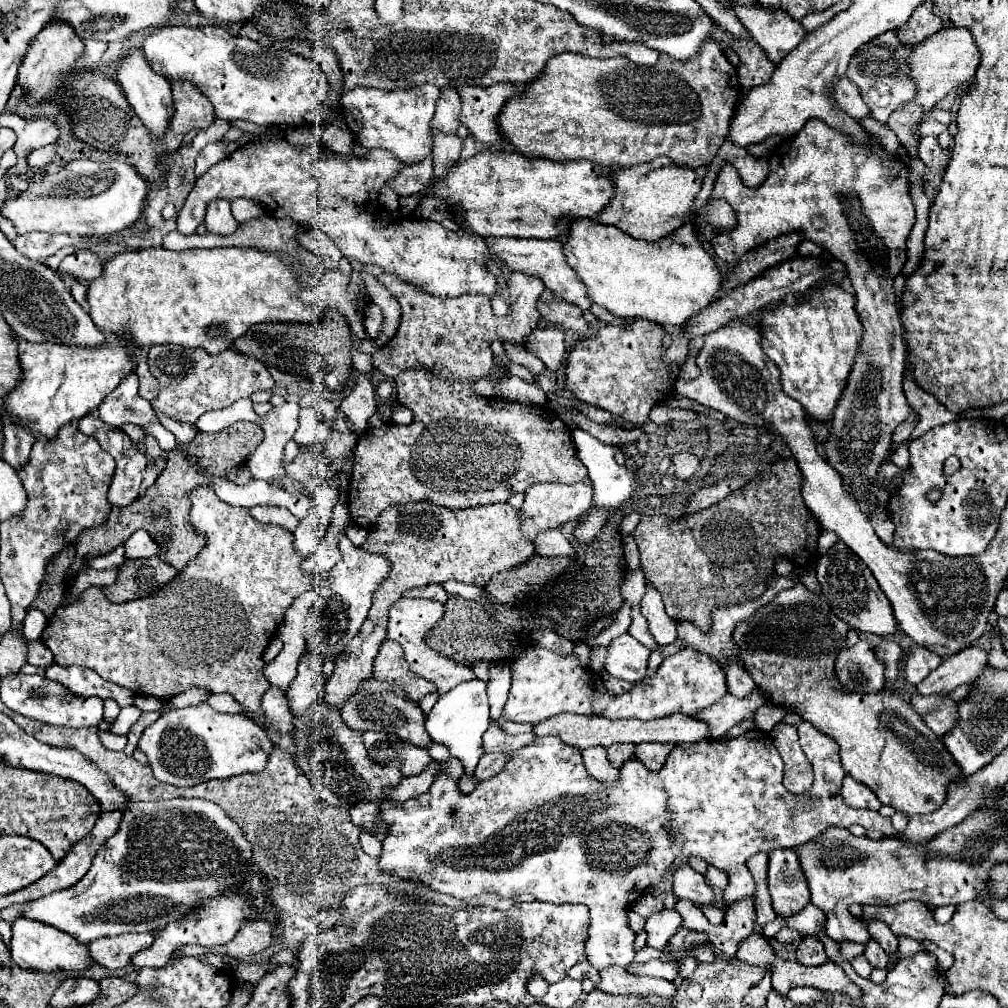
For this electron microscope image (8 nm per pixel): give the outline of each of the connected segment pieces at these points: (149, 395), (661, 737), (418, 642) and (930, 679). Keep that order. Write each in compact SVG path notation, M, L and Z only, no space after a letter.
M144 361L138 363L136 373L138 373L138 377L140 377L140 395L142 395L144 399L148 399L148 401L156 399L156 395L158 395L158 381L156 381L156 377L150 373L150 369L148 369L148 365L146 365Z
M562 713L558 717L546 719L534 727L534 733L538 737L544 735L558 735L564 743L576 747L576 749L586 749L592 745L604 745L610 747L614 743L644 743L644 741L658 741L658 743L696 743L700 739L708 739L708 727L702 721L696 721L688 715L676 713L670 717L654 719L654 721L640 721L640 719L626 719L626 721L610 721L604 717L582 717L582 715L572 715L572 713Z
M398 599L392 605L392 609L388 613L388 639L402 645L402 649L406 653L406 661L410 663L410 669L414 673L418 673L420 677L432 681L436 685L438 695L444 695L446 691L450 691L452 687L456 687L462 681L476 679L470 665L460 665L454 659L438 653L438 649L430 649L430 645L426 645L426 635L418 635L418 599Z
M968 647L958 655L946 659L938 669L926 677L926 695L950 693L958 685L974 683L988 665L988 653L980 647Z

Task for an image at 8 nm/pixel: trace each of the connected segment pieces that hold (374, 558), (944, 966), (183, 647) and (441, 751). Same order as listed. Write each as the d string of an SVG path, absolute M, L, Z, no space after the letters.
M346 535L340 539L342 559L328 571L326 581L320 585L322 607L318 611L314 633L306 635L306 653L320 651L324 657L342 653L344 645L358 633L362 621L366 619L372 607L372 595L382 585L390 573L390 561L378 553L366 553L360 547L354 547Z
M924 941L921 944L924 945L928 950L931 950L931 952L934 954L934 957L936 957L936 969L938 969L940 977L944 979L944 993L948 995L950 991L948 991L948 979L946 979L946 971L948 971L948 969L950 969L950 965L954 963L954 959L950 957L950 953L946 953L946 951L938 949L938 947L930 941Z
M198 487L190 493L190 521L206 535L206 547L194 557L170 583L144 601L110 603L102 587L90 587L70 605L56 609L56 615L42 631L44 645L54 653L58 665L82 665L94 669L104 681L130 689L136 695L154 695L172 699L190 687L208 687L212 693L228 693L240 705L242 713L258 727L266 729L266 719L258 713L262 693L272 685L262 677L262 653L282 623L286 609L304 591L314 587L314 577L300 571L302 557L294 553L292 533L280 525L254 521L244 507L232 507L218 499L210 487Z
M438 743L430 745L428 753L430 753L430 757L432 757L434 761L438 761L438 763L446 763L446 761L450 759L450 751L448 751L448 747L444 747L444 745L438 745Z

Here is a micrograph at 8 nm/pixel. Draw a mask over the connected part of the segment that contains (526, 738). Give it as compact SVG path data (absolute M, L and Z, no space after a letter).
M490 723L490 727L484 733L484 751L514 751L520 749L528 743L534 741L534 733L524 733L524 735L506 735L498 723Z

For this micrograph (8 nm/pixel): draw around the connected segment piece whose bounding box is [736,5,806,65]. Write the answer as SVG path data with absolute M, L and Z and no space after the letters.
M738 5L736 17L774 65L778 65L806 37L802 25L784 11L776 13L766 11L760 5Z

